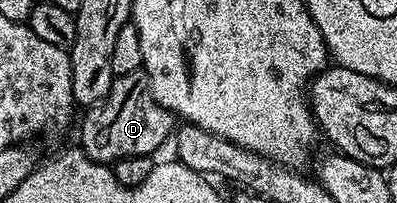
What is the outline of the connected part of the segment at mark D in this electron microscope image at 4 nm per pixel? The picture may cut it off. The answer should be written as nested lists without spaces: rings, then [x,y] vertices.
[[[140,71],[116,77],[111,84],[109,95],[98,105],[90,106],[83,117],[83,126],[79,129],[79,141],[89,159],[101,165],[110,166],[122,157],[158,154],[163,144],[177,128],[177,118],[165,107],[161,107],[157,99],[153,99],[146,73]]]

